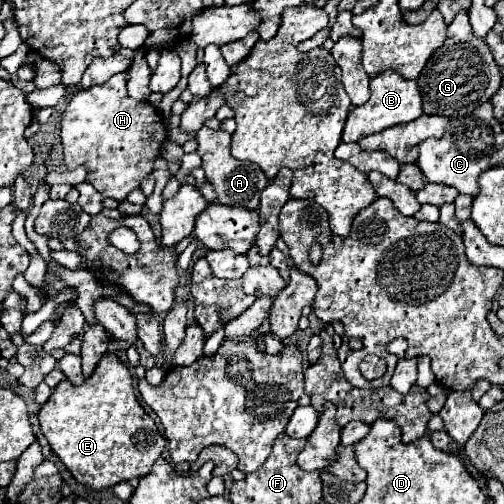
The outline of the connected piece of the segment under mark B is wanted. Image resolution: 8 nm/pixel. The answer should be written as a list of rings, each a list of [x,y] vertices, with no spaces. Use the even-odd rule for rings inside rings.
[[[383,71],[381,75],[371,79],[371,99],[363,105],[357,105],[349,111],[345,129],[343,129],[343,141],[359,141],[365,135],[377,133],[381,129],[409,123],[417,117],[421,117],[421,93],[417,89],[415,81],[409,81],[395,71]]]

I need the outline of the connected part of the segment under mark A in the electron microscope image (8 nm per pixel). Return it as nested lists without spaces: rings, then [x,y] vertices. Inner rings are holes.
[[[203,127],[197,135],[195,135],[199,147],[197,153],[203,159],[203,169],[205,175],[209,179],[209,183],[215,187],[217,191],[217,201],[223,205],[235,205],[235,207],[245,207],[245,209],[257,209],[259,207],[259,195],[265,189],[265,185],[269,183],[267,177],[263,175],[261,167],[249,163],[249,161],[239,161],[233,159],[233,155],[229,153],[231,147],[231,133],[223,131],[223,129],[209,129]]]

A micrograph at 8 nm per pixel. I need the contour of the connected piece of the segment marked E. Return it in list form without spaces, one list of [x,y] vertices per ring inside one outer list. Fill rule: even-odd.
[[[105,353],[101,357],[99,365],[95,367],[93,375],[85,381],[85,385],[75,387],[73,383],[69,383],[69,379],[63,379],[53,389],[49,401],[41,405],[39,423],[51,449],[65,463],[71,475],[91,489],[113,487],[115,483],[147,475],[165,449],[165,439],[159,435],[155,421],[145,413],[145,409],[137,401],[133,389],[133,377],[127,365],[115,353]]]

